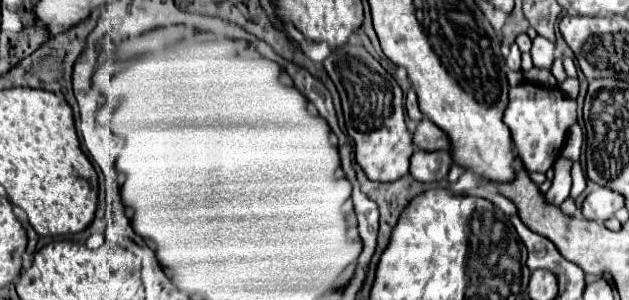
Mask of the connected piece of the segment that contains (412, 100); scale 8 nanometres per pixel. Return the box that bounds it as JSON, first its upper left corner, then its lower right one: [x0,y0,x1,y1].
[405,90,423,122]

